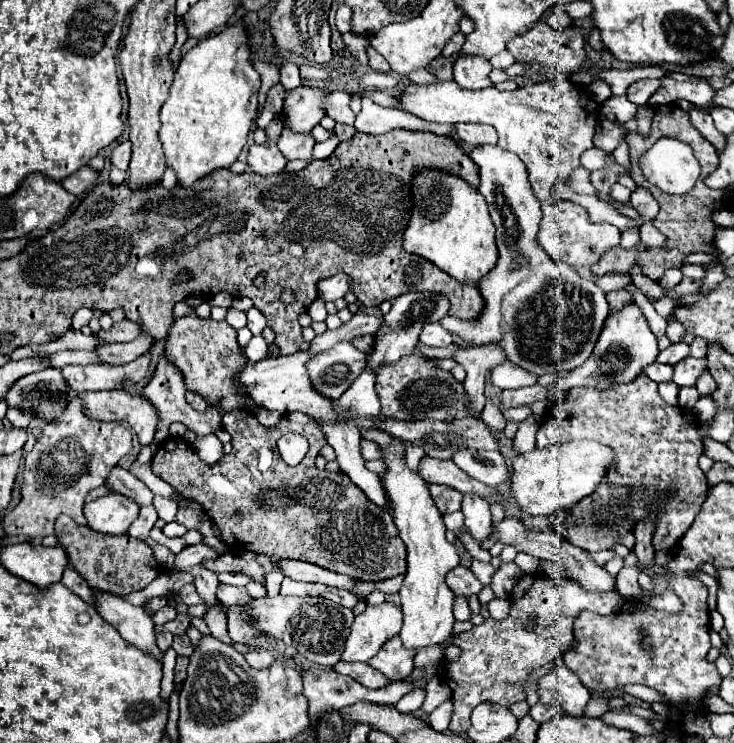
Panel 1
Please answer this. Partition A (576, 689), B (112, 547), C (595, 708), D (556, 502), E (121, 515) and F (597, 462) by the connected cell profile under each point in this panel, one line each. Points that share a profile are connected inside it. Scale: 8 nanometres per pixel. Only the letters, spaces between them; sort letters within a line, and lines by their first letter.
A
B
C
D F
E

